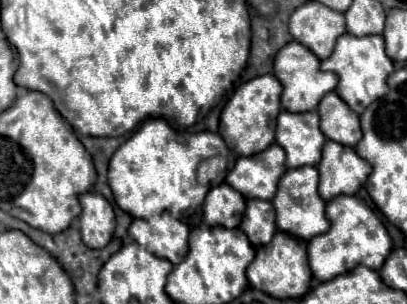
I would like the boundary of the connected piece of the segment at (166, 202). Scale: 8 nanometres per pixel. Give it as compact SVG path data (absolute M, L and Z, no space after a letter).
M148 119L114 151L108 165L108 185L116 205L132 219L148 219L162 211L170 211L176 219L186 219L202 207L210 191L210 185L200 185L196 181L198 163L214 155L228 157L230 165L234 163L230 149L218 133L188 133L174 129L166 119Z

